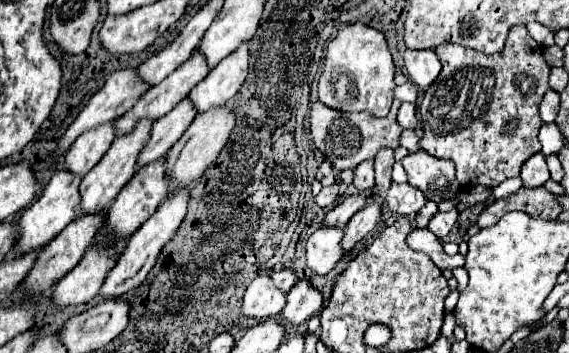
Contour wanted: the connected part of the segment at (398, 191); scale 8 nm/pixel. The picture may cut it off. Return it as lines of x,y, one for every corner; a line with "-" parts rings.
392,184
386,196
386,204
392,212
408,216
408,214
416,214
424,204
426,198
422,194
422,190
410,186
410,184

